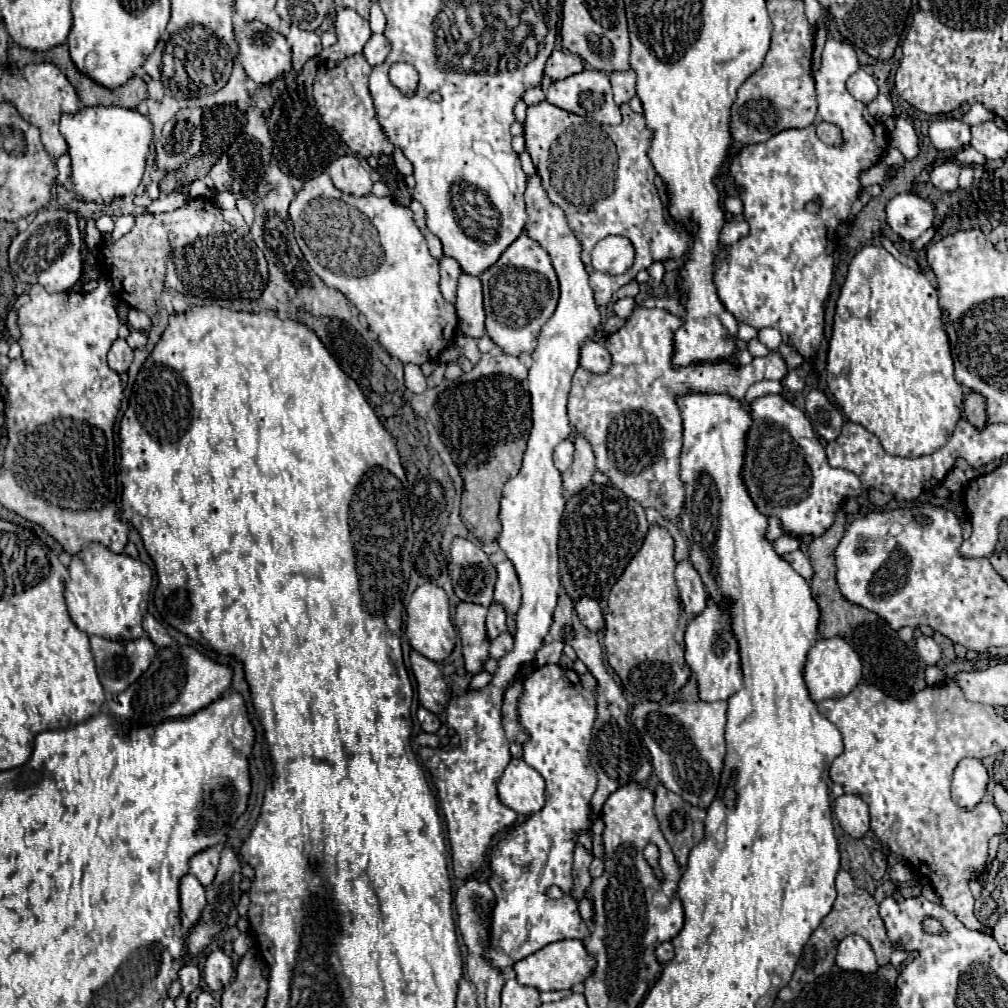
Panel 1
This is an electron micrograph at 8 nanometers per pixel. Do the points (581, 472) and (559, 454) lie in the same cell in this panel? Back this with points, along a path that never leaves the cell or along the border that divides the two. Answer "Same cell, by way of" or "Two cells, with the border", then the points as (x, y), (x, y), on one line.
Two cells, with the border (561, 472), (567, 471), (574, 462), (575, 445), (573, 442), (573, 437)

